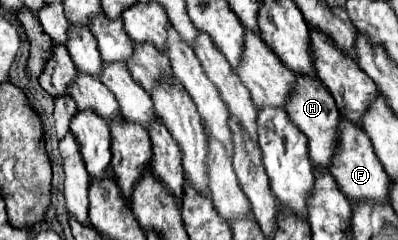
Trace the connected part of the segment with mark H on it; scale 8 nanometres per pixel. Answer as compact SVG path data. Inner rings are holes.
M297 76L297 80L299 80L299 88L295 88L295 96L291 96L291 104L287 104L287 114L293 120L293 124L309 138L311 162L315 166L327 168L331 162L331 154L337 148L339 110L335 108L333 96L319 80L303 80L303 76Z

